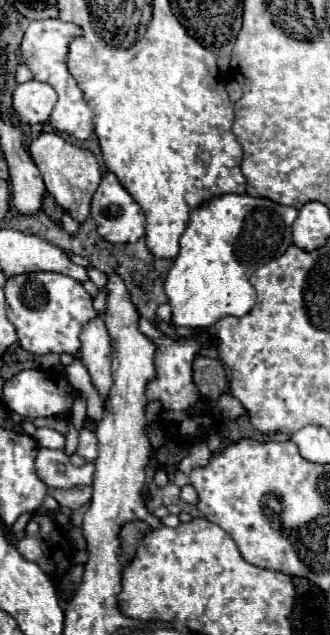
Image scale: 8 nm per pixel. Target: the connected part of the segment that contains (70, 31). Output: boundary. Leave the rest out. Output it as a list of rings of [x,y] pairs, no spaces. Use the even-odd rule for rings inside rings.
[[[45,19],[45,21],[31,21],[25,29],[23,41],[21,41],[21,61],[31,69],[33,77],[37,81],[49,83],[57,91],[57,105],[53,113],[49,115],[49,125],[55,131],[63,131],[79,141],[87,141],[93,137],[93,111],[83,99],[81,89],[77,87],[73,75],[67,71],[67,53],[71,41],[75,41],[79,35],[83,35],[83,29],[75,23],[67,23],[61,19]]]

